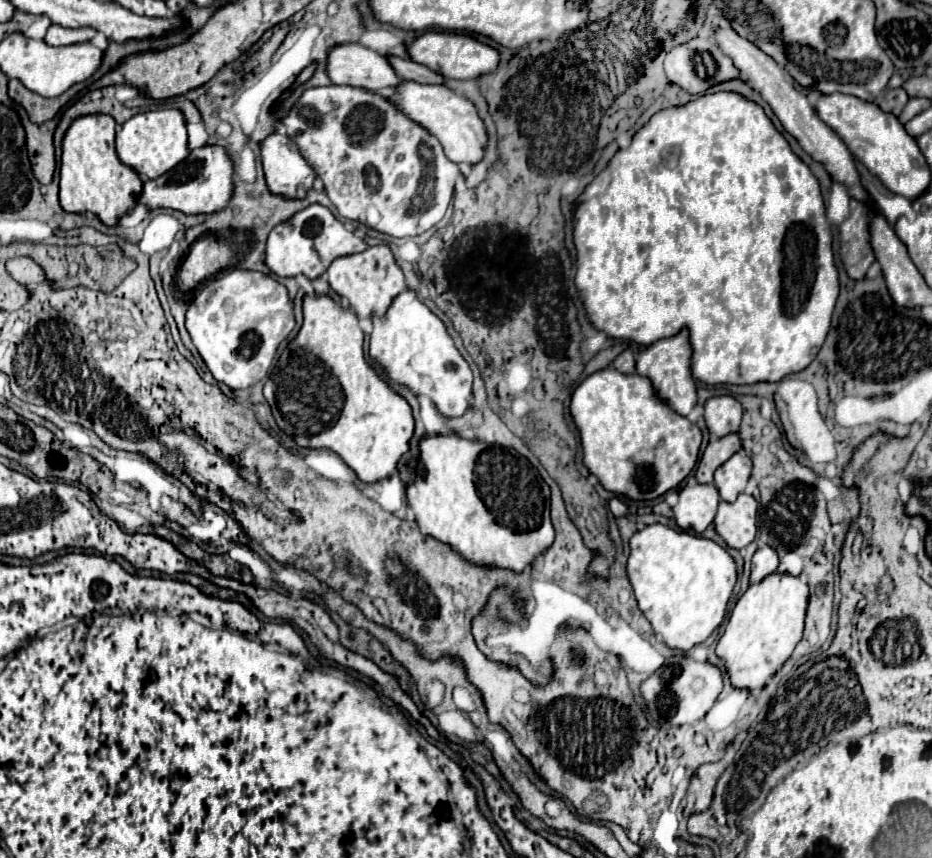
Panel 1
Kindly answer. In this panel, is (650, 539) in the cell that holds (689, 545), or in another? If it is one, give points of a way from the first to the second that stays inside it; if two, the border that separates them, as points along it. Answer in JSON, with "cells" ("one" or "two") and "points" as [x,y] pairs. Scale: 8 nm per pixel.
{"cells":"one","points":[[670,539]]}

